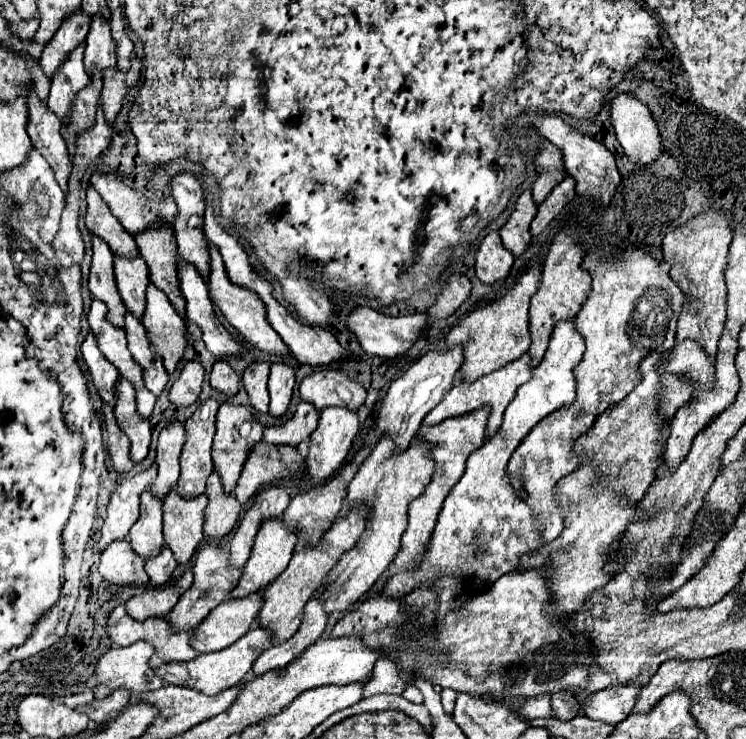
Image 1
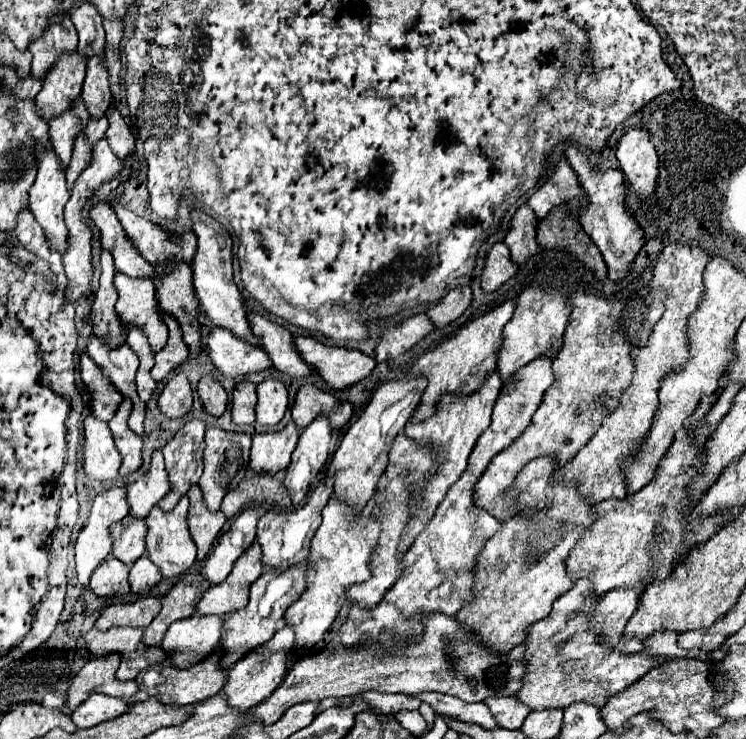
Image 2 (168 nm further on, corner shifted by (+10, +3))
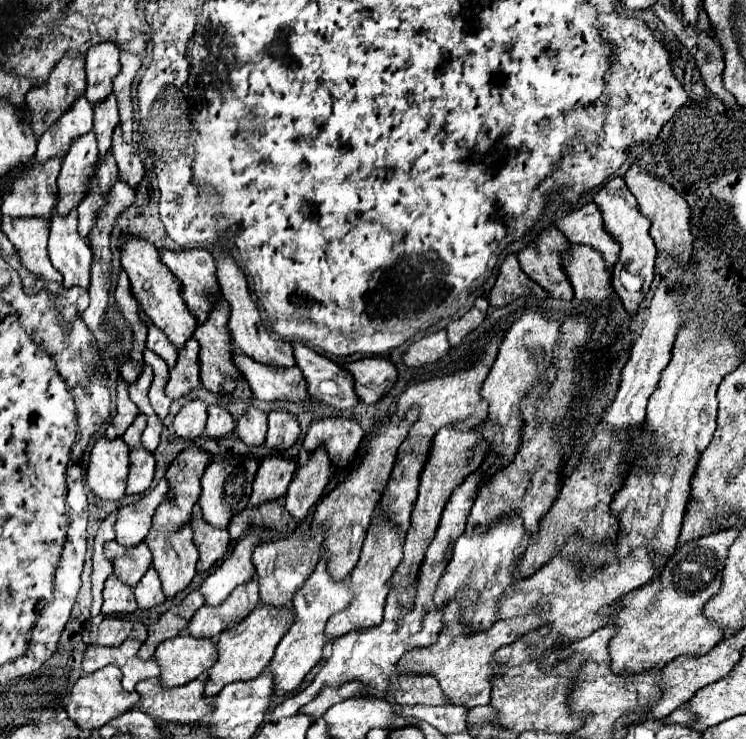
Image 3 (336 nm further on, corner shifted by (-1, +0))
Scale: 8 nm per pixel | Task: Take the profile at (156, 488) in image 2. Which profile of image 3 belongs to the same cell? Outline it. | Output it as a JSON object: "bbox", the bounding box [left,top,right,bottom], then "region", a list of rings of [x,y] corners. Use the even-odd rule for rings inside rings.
{"bbox":[116,479,170,547],"region":[[[164,479],[154,489],[144,493],[134,505],[120,507],[116,521],[116,541],[126,547],[134,547],[140,541],[144,541],[152,527],[154,511],[162,501],[168,499],[168,493],[170,483]]]}

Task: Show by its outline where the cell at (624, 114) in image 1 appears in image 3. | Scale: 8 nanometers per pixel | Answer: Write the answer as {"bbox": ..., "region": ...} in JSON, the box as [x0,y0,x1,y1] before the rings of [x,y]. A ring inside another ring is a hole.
{"bbox":[624,161,692,263],"region":[[[640,161],[632,163],[632,167],[628,169],[624,179],[628,183],[628,189],[638,199],[640,211],[652,221],[650,235],[652,235],[656,247],[664,253],[676,255],[678,263],[688,263],[690,253],[692,253],[692,235],[690,235],[690,207],[688,207],[686,199],[680,193],[676,193],[668,183],[664,183],[660,177],[648,173],[640,165]]]}

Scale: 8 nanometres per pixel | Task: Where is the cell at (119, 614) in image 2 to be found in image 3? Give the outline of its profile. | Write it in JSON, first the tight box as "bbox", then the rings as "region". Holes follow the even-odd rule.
{"bbox":[82,617,148,645],"region":[[[104,617],[100,625],[90,625],[90,629],[84,631],[82,635],[84,643],[94,643],[94,645],[120,645],[128,637],[144,641],[148,637],[146,625],[144,623],[132,625],[118,617]]]}

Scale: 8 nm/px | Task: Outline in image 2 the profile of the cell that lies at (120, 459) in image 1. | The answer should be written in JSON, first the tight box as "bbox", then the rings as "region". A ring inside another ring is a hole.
{"bbox":[83,414,121,482],"region":[[[89,414],[85,418],[85,444],[83,444],[83,468],[87,478],[107,482],[117,478],[121,466],[121,454],[113,442],[111,430],[105,422],[99,422]]]}

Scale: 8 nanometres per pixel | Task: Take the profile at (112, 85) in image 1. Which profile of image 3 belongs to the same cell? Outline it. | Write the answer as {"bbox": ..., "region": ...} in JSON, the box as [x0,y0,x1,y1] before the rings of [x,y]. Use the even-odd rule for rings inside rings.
{"bbox":[112,125,144,187],"region":[[[120,125],[114,129],[112,153],[116,153],[116,163],[118,163],[118,169],[120,169],[120,177],[124,177],[124,181],[128,181],[128,185],[136,187],[144,177],[144,165],[140,161],[138,149],[132,143],[124,141]]]}

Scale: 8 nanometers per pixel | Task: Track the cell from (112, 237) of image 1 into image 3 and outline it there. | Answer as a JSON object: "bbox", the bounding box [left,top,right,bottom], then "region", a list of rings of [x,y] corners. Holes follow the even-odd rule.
{"bbox":[120,235,196,349],"region":[[[130,235],[130,237],[122,239],[120,251],[122,251],[120,261],[122,261],[124,271],[130,277],[132,293],[142,303],[144,313],[150,317],[150,321],[156,327],[160,327],[166,333],[166,337],[178,349],[182,349],[186,339],[192,337],[192,329],[196,329],[196,319],[188,313],[188,309],[180,297],[180,283],[176,281],[176,277],[172,277],[172,273],[168,269],[164,269],[164,265],[160,265],[160,255],[152,243]]]}

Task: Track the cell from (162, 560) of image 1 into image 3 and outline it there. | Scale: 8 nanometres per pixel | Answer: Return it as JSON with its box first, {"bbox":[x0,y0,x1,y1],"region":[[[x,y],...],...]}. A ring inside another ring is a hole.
{"bbox":[134,565,166,609],"region":[[[150,565],[146,575],[140,579],[138,587],[134,589],[136,593],[136,603],[138,603],[138,609],[150,609],[150,607],[156,607],[160,605],[166,597],[162,593],[162,583],[160,583],[160,577],[156,573],[156,569]]]}

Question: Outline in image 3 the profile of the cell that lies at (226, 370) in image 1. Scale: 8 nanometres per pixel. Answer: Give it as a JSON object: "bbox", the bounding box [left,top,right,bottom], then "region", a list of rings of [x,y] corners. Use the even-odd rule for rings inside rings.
{"bbox":[206,405,234,437],"region":[[[208,405],[208,423],[206,423],[206,435],[208,437],[226,437],[232,435],[234,431],[234,419],[228,413],[228,409],[220,407],[220,405]]]}

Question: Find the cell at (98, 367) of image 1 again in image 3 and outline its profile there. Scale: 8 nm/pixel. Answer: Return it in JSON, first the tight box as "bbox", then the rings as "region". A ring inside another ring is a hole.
{"bbox":[106,377,138,437],"region":[[[118,377],[116,391],[118,391],[116,415],[114,415],[114,419],[110,421],[110,425],[106,429],[106,437],[122,437],[122,433],[128,429],[128,425],[138,415],[138,407],[130,401],[130,397],[128,397],[128,385],[124,383],[122,377]]]}

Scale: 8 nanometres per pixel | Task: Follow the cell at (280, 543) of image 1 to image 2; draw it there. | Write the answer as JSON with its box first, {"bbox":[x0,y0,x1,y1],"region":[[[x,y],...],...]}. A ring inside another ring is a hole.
{"bbox":[197,542,261,616],"region":[[[255,542],[233,566],[229,578],[217,586],[211,586],[201,602],[197,604],[199,616],[227,616],[235,610],[241,610],[249,598],[249,586],[261,576],[261,548]]]}

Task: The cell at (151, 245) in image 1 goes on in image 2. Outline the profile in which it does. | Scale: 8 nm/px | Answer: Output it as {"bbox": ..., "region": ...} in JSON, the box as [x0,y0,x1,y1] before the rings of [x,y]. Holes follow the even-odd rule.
{"bbox":[155,262,201,356],"region":[[[177,262],[169,274],[155,278],[155,286],[161,312],[177,318],[189,352],[197,356],[201,352],[201,326],[197,320],[201,310],[193,294],[193,270],[185,262]]]}

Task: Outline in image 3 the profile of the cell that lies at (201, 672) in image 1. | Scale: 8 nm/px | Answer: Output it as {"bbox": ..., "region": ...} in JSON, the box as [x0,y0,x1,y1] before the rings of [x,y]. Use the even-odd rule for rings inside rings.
{"bbox":[136,677,214,723],"region":[[[160,677],[144,679],[136,685],[136,691],[140,693],[140,703],[136,707],[152,715],[154,719],[174,721],[174,723],[198,723],[208,719],[214,709],[214,697],[208,697],[204,693],[204,685],[206,685],[206,679],[194,679],[192,683],[186,683],[180,687],[164,687],[160,683]]]}

